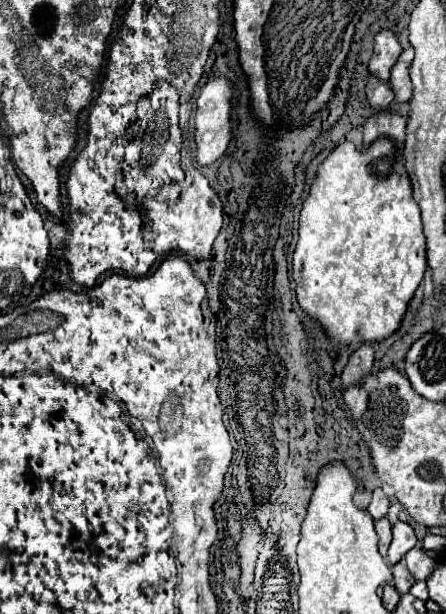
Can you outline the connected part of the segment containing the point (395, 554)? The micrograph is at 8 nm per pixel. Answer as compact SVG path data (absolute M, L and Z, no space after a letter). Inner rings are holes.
M404 521L394 523L392 525L392 543L388 549L388 563L394 565L396 561L400 561L414 545L416 545L414 529Z

